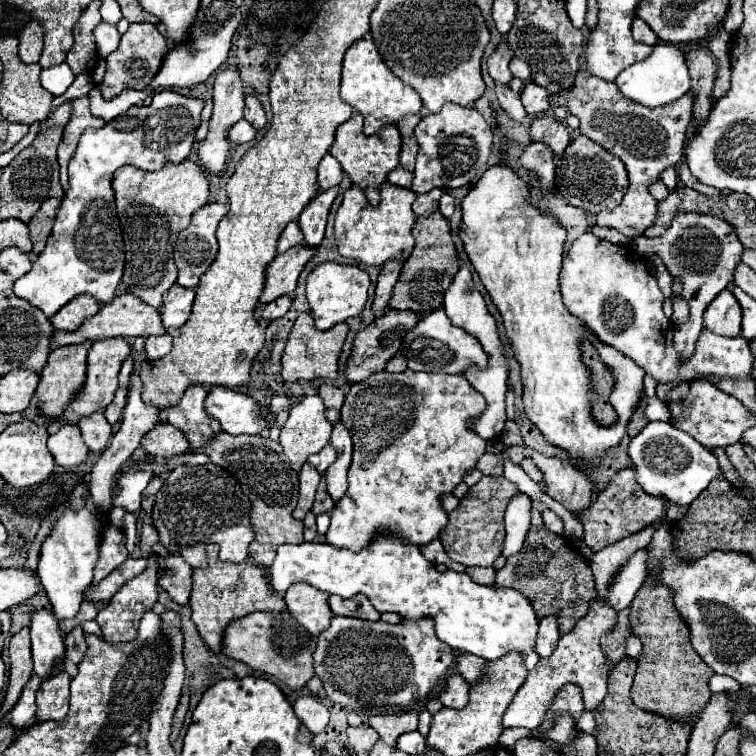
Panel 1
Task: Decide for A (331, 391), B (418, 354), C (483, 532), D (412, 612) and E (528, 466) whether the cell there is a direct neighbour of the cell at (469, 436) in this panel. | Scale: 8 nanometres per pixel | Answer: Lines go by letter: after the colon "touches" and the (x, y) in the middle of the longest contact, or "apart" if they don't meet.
A: touches (343, 403)
B: touches (434, 372)
C: touches (443, 527)
D: touches (370, 541)
E: apart

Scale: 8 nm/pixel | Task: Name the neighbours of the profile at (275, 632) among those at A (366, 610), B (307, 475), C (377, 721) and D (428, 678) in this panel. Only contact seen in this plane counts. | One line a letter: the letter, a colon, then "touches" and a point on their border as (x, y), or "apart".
A: apart
B: apart
C: apart
D: touches (312, 656)

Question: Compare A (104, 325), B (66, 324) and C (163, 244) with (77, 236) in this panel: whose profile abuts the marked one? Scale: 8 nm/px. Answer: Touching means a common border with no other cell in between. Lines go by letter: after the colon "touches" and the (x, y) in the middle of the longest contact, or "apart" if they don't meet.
A: touches (110, 301)
B: touches (74, 297)
C: touches (116, 209)

